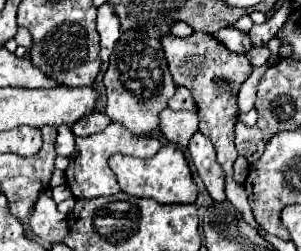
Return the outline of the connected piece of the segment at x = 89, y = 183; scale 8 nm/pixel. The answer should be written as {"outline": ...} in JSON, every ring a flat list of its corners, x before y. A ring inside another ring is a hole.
{"outline":[[112,122,104,132,98,132,98,134,94,134,94,136,86,136,86,138,76,138,76,152,74,152,74,156,70,158,70,163,72,162,72,168,74,168,74,180,76,182,74,188,69,188,72,190,75,198,98,198,98,196,110,196,110,194,116,194,116,192,120,192,120,186,118,186,118,182,116,182,116,178,114,178,114,172,110,170,110,166,108,166,108,158,112,156,112,154,116,154,116,152,122,152,122,154,130,154,130,156,138,156,138,158,150,158,150,156,154,156,158,150,162,148,162,144,160,144,160,140,156,138,156,136,152,136,152,134,148,134,148,136,138,136,138,134,134,134,134,132,130,132,128,128,124,128,122,124,118,124,118,122]]}

